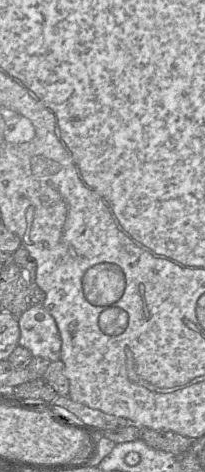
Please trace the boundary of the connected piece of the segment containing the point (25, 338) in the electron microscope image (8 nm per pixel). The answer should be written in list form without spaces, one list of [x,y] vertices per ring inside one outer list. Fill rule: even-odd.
[[[43,306],[29,307],[19,318],[19,346],[28,349],[33,357],[44,357],[49,361],[61,360],[61,337],[52,315]]]

